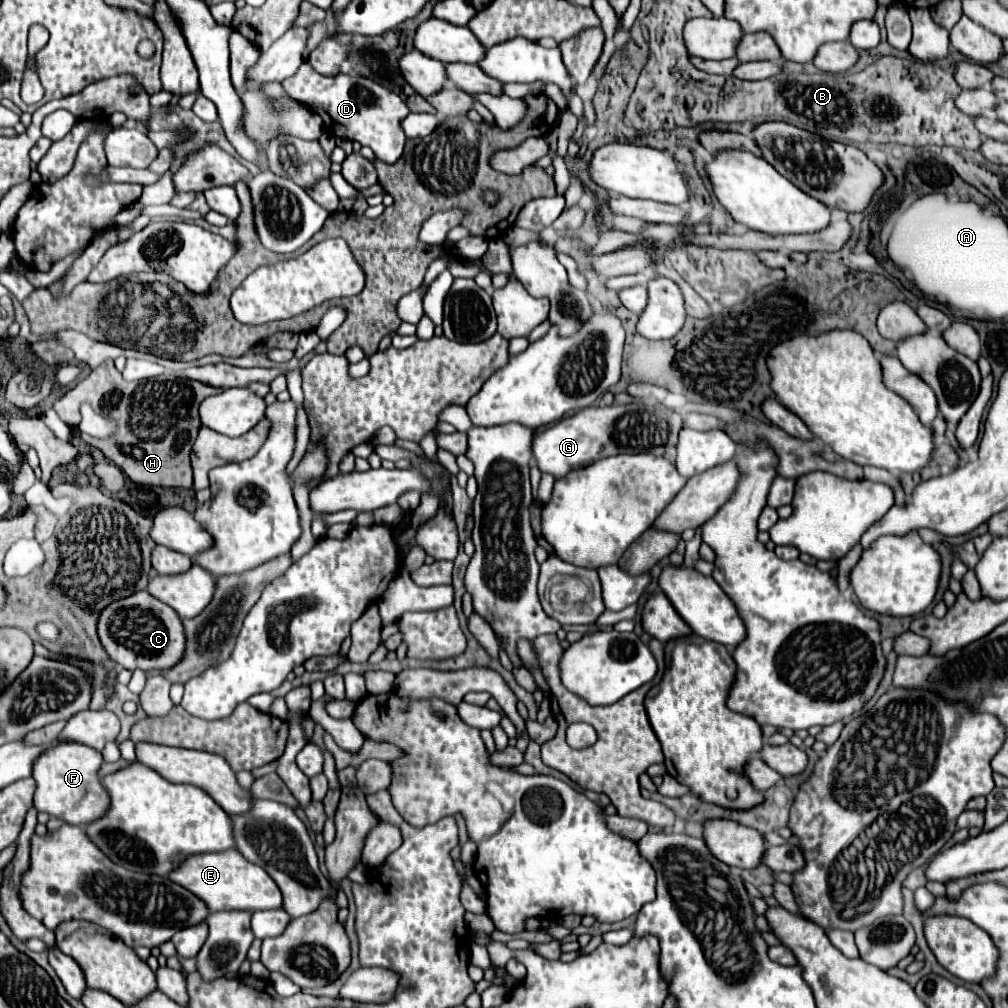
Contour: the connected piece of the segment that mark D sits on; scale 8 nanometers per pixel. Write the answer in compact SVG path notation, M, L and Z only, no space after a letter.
M304 62L294 76L286 78L282 86L294 100L314 108L314 112L320 114L328 134L336 138L358 140L362 146L370 146L386 164L394 164L402 156L406 142L402 120L410 114L410 110L396 92L356 74L322 76L308 62Z

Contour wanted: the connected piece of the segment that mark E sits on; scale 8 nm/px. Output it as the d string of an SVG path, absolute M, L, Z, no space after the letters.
M236 848L226 852L212 852L212 854L198 854L186 862L186 866L180 866L170 874L170 880L178 882L180 886L186 886L192 894L198 894L210 906L210 912L220 910L244 910L244 912L256 912L256 910L278 910L282 908L282 892L276 886L276 882L268 876L264 868L258 864L248 862Z

